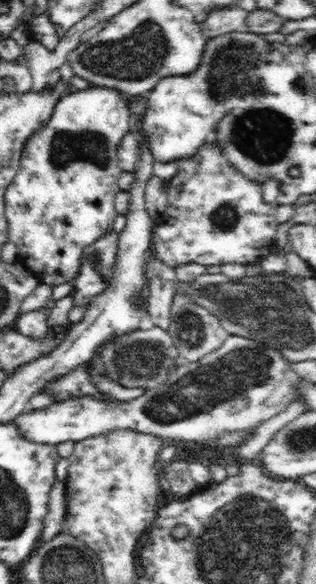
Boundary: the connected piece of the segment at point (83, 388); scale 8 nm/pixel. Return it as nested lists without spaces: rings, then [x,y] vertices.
[[[103,343],[93,352],[93,358],[89,362],[81,363],[76,369],[71,369],[51,382],[45,383],[41,393],[51,395],[55,403],[80,397],[91,397],[99,401],[105,401],[105,403],[113,401],[114,399],[109,394],[104,394],[91,381],[91,373],[89,373],[89,368],[94,368],[98,374],[104,374],[109,378],[107,367],[101,361],[101,350],[103,350]]]

